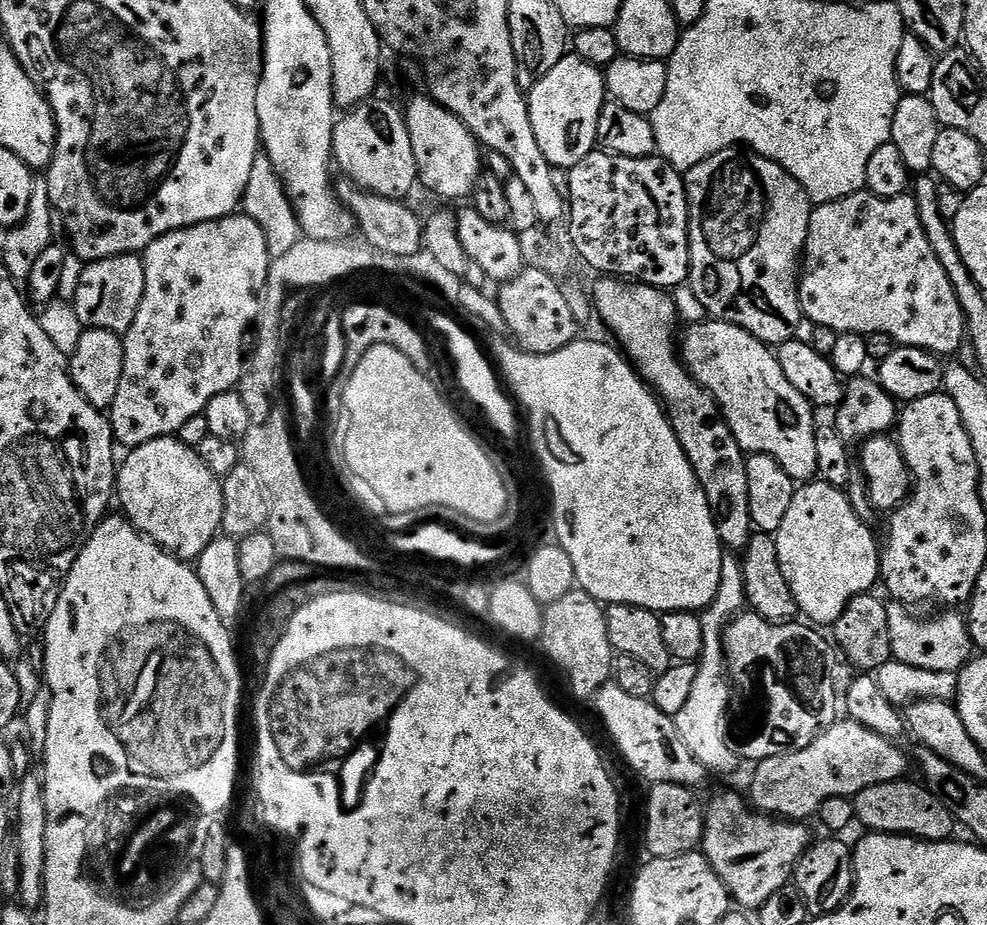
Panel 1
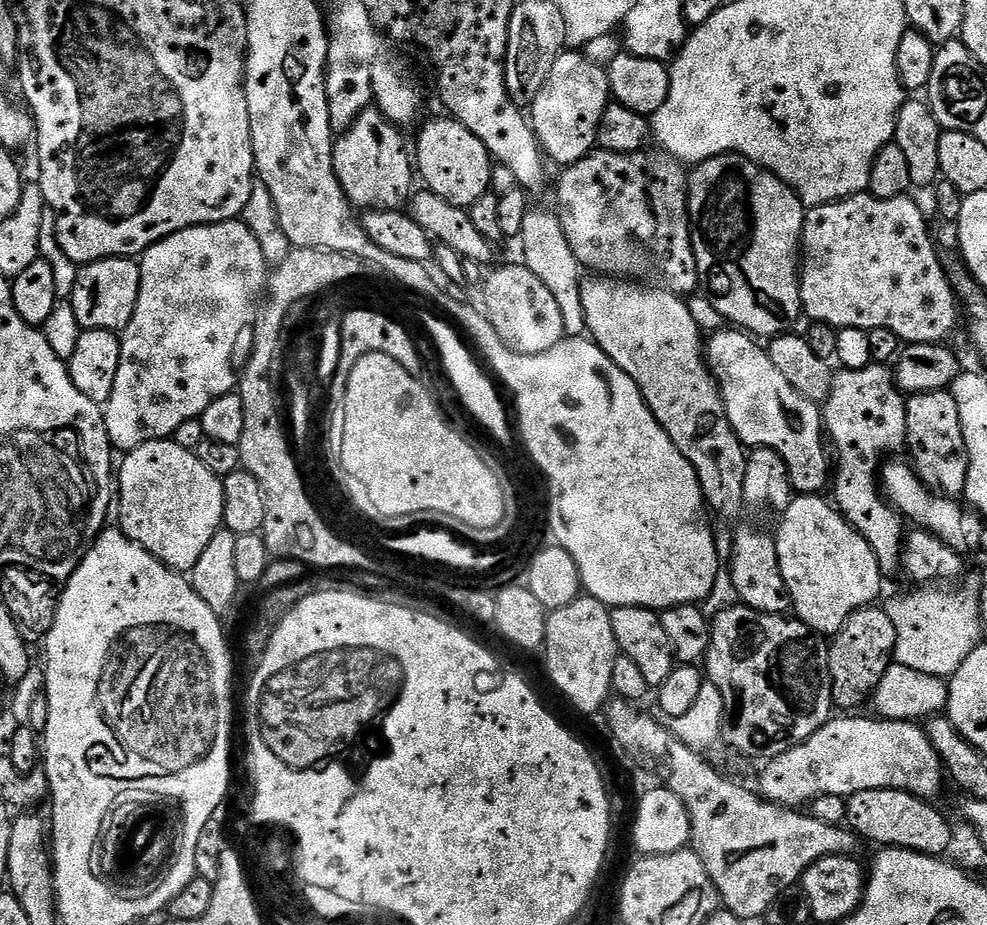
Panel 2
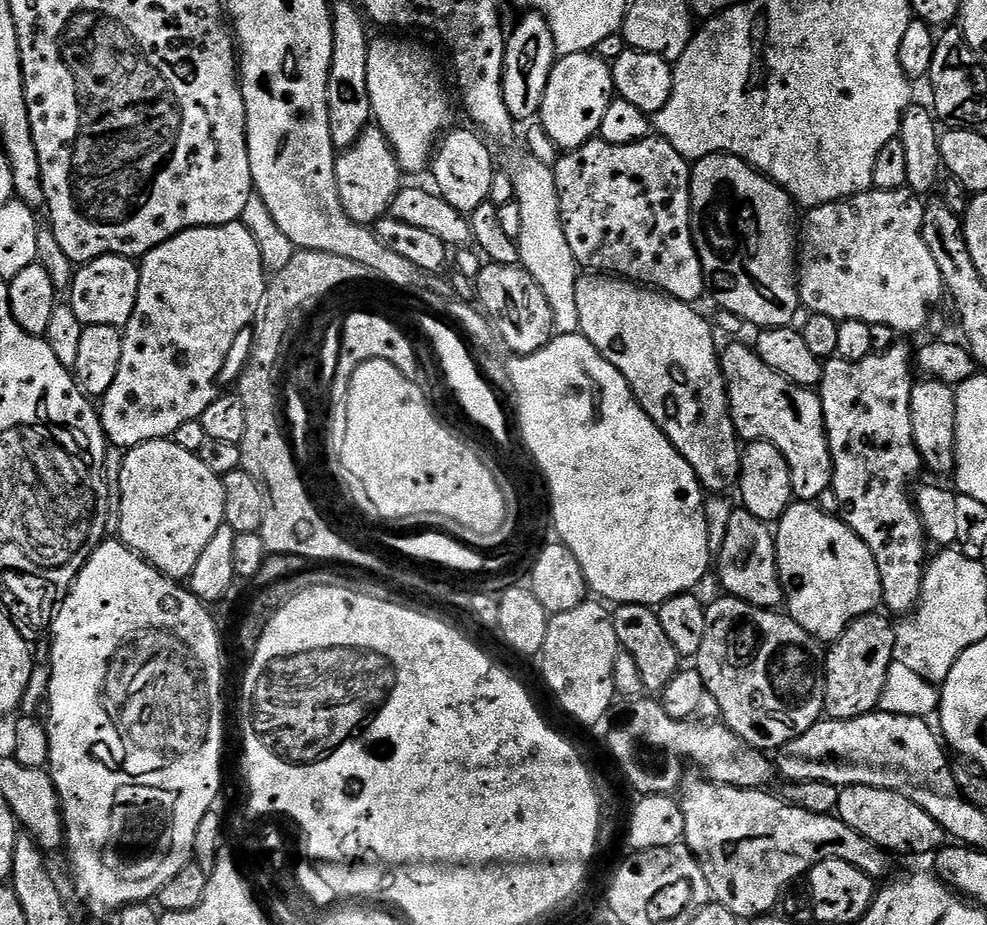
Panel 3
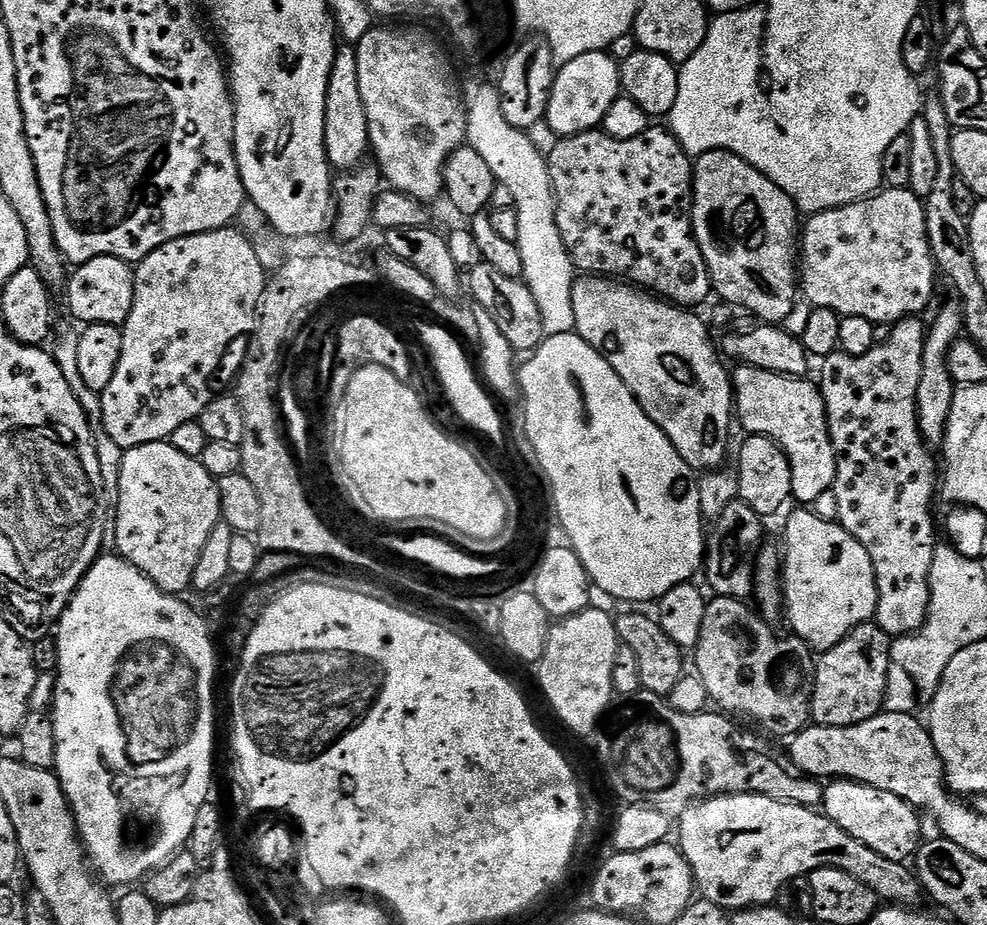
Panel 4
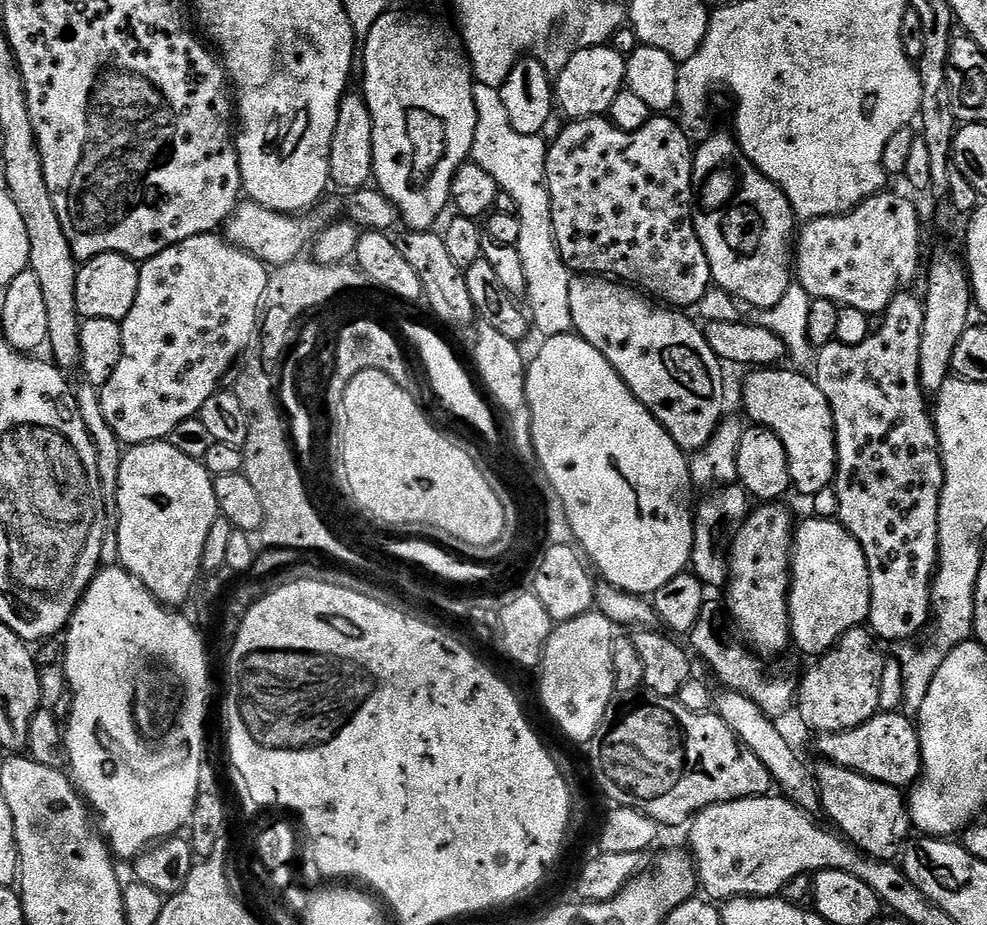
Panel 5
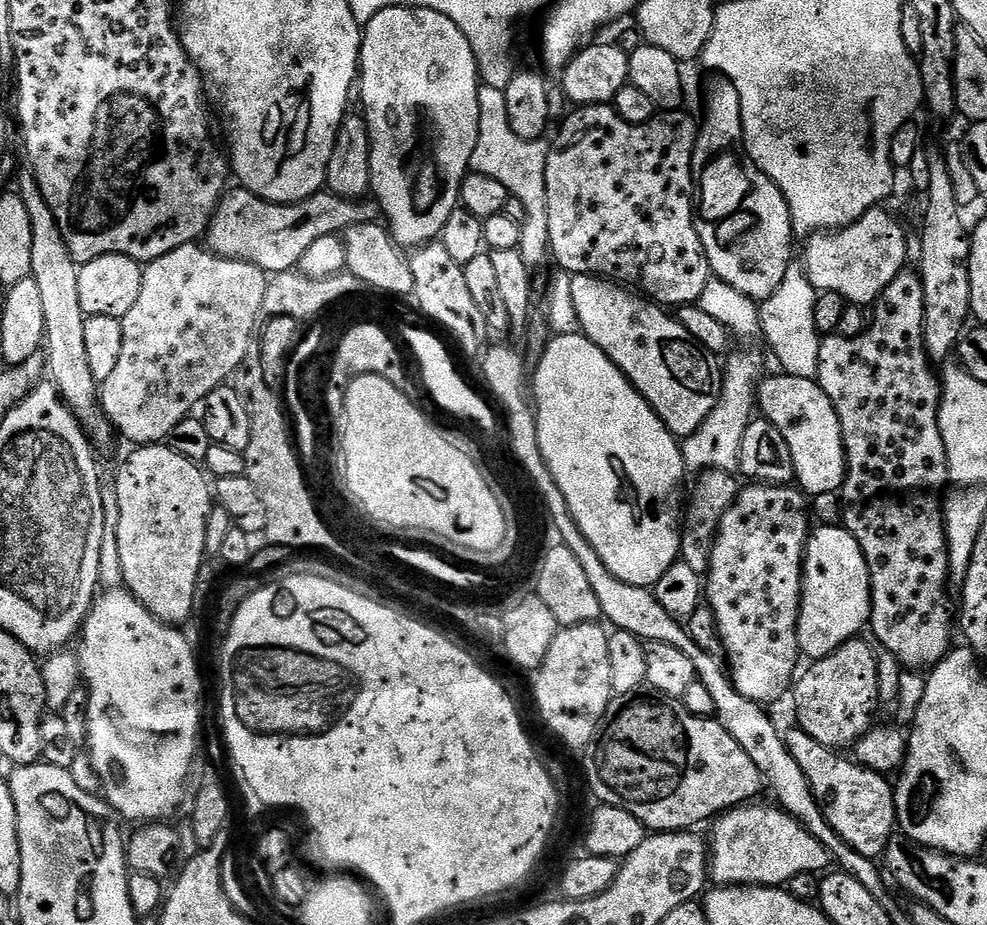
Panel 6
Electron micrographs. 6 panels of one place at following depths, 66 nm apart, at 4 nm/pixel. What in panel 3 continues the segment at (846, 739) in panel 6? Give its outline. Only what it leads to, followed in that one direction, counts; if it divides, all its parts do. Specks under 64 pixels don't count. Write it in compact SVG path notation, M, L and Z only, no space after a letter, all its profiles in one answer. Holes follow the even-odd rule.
M887 615L863 616L827 649L822 660L824 670L824 716L829 720L853 720L879 709L882 686L894 663L894 634L896 629Z

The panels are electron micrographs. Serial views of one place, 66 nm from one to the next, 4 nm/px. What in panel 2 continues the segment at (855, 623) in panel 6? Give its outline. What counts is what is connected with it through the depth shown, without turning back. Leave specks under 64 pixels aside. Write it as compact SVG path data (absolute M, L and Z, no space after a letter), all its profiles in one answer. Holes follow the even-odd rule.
M800 494L793 498L778 521L774 539L778 550L778 566L792 600L791 611L795 619L810 626L810 630L819 632L821 636L831 638L843 630L850 614L879 601L876 599L880 596L882 577L878 558L874 558L874 550L870 550L866 538L854 531L831 499L823 500L824 498L820 494Z

